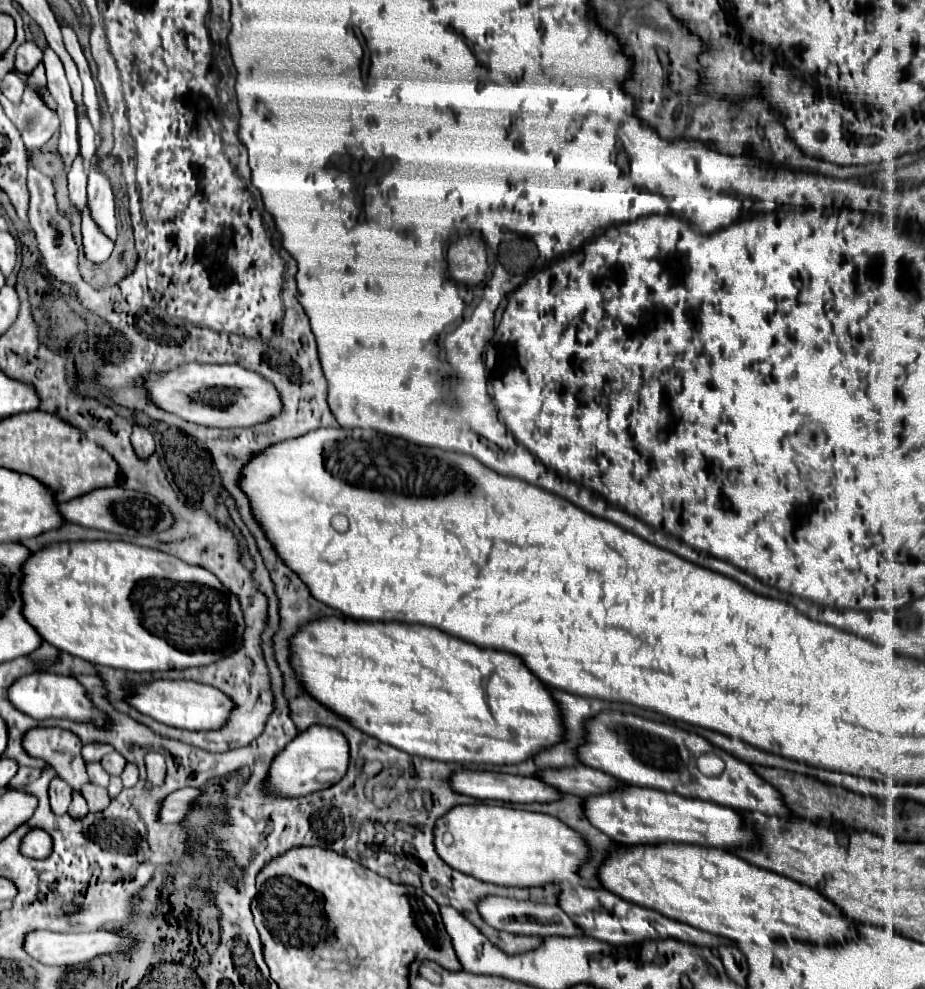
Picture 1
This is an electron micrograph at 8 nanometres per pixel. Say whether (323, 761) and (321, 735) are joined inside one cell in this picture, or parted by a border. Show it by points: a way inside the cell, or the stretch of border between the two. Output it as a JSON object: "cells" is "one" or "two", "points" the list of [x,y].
{"cells":"one","points":[[321,748]]}

